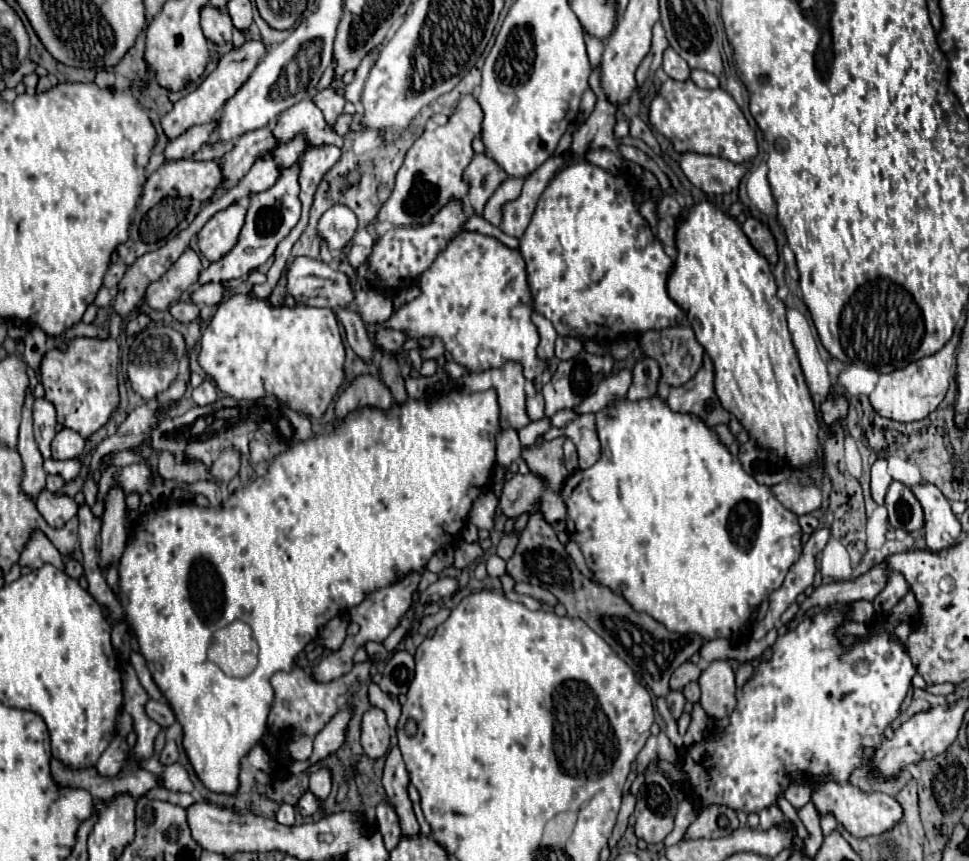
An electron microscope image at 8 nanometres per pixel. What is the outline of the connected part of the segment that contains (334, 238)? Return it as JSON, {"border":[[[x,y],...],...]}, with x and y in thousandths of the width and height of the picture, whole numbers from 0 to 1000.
{"border":[[[342,240],[331,254],[329,254],[329,273],[333,280],[337,278],[342,292],[352,292],[368,268],[368,250],[360,245],[360,240]]]}

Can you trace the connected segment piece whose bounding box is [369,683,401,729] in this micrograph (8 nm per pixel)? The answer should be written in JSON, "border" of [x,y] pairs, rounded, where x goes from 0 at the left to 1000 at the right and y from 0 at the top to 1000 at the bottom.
{"border":[[[383,793],[381,796],[381,814],[383,814],[383,819],[387,819],[387,821],[391,821],[391,823],[397,826],[401,844],[408,847],[408,842],[412,837],[412,830],[414,830],[414,819],[412,819],[410,810],[401,807],[401,805],[395,805],[392,798]]]}

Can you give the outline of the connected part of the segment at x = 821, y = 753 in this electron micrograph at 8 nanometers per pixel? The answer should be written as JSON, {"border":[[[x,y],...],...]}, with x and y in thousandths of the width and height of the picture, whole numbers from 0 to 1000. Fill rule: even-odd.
{"border":[[[856,703],[839,717],[831,717],[818,733],[804,738],[796,751],[798,763],[794,768],[785,763],[777,786],[765,800],[761,800],[761,821],[752,830],[752,842],[740,849],[736,856],[715,863],[703,875],[703,889],[707,898],[705,912],[719,940],[748,935],[771,947],[785,944],[787,940],[802,935],[802,928],[808,923],[808,919],[816,909],[825,907],[825,902],[851,900],[860,909],[876,912],[876,902],[891,884],[891,858],[895,854],[911,854],[913,847],[922,842],[930,828],[930,816],[940,800],[940,789],[946,782],[946,775],[942,775],[942,768],[934,756],[934,747],[920,733],[884,740],[884,747],[870,749],[864,731],[876,721],[876,710],[878,703]],[[870,816],[889,821],[864,823],[864,835],[860,835],[860,830],[853,835],[856,819],[870,821]]]}

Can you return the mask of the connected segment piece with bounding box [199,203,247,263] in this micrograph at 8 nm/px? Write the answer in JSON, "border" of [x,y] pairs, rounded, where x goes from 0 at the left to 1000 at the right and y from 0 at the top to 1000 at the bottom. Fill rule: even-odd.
{"border":[[[243,236],[236,243],[226,245],[205,268],[205,289],[218,305],[234,296],[245,285],[249,259],[253,259],[253,245],[255,243],[249,236]]]}

